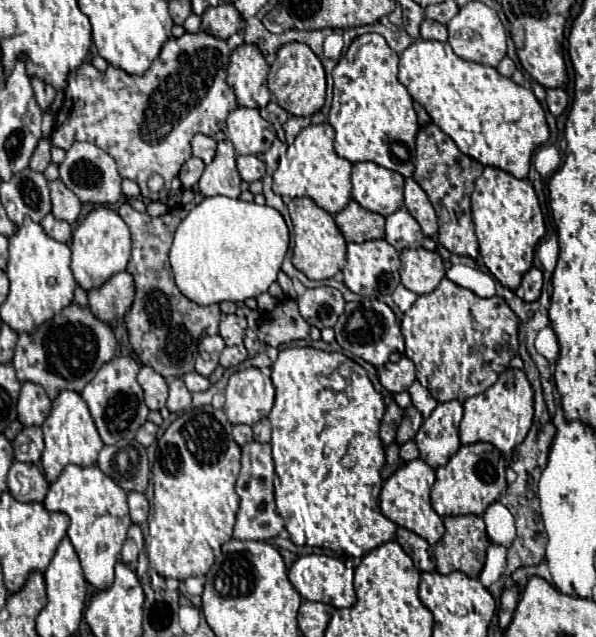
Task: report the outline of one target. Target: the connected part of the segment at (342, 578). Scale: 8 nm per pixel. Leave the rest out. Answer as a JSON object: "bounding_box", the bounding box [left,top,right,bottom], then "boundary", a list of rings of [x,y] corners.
{"bounding_box":[288,555,356,609],"boundary":[[[306,555],[300,557],[288,571],[288,577],[296,591],[308,601],[320,601],[338,609],[352,607],[356,603],[354,589],[354,567],[344,560],[328,555]]]}

